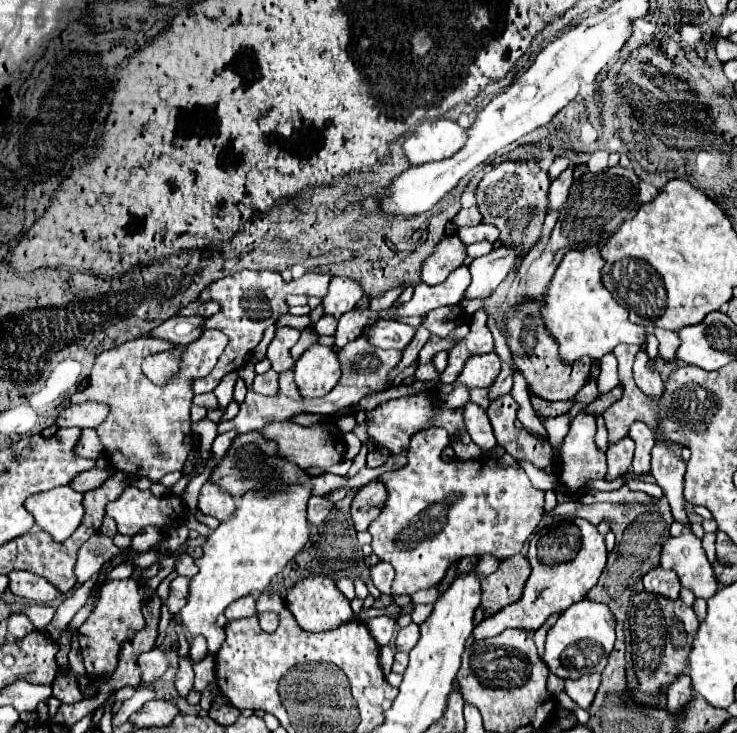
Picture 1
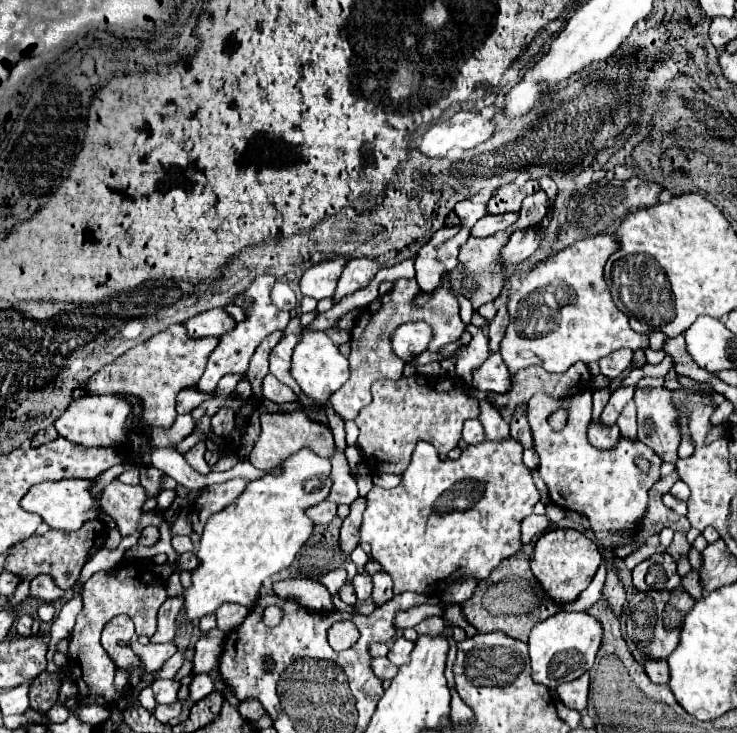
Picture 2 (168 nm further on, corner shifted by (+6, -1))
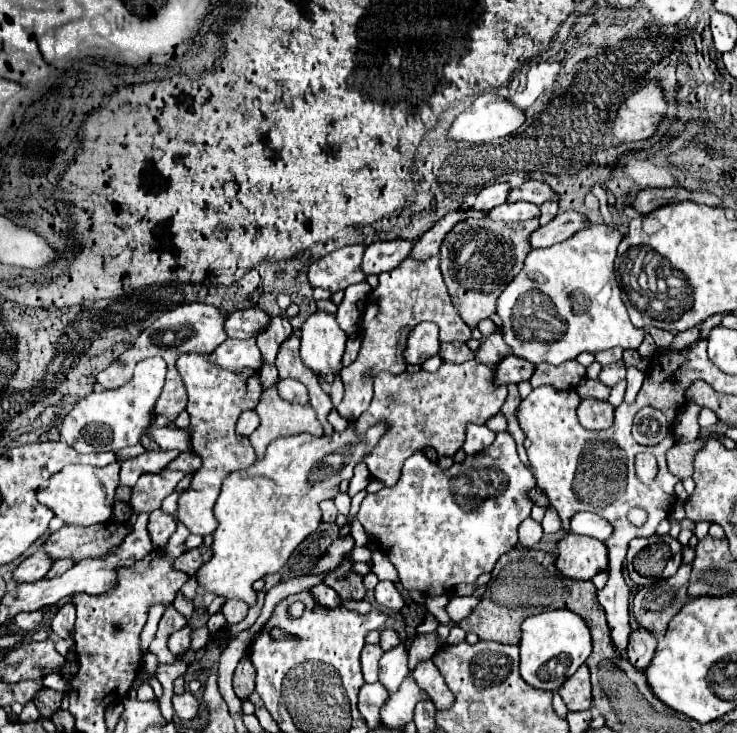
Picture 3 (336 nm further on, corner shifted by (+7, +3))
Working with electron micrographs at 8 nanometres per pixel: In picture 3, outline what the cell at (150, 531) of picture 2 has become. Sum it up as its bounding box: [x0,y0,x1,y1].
[147,510,175,550]

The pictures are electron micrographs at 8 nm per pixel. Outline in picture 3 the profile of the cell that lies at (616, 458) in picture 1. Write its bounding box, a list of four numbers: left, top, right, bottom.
[577,398,613,430]

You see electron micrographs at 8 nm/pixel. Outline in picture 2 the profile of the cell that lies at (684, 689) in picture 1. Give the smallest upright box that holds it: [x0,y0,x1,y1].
[644,658,668,684]

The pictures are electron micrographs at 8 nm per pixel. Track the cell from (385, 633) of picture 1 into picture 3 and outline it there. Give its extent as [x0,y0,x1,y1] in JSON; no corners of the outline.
[447,586,485,622]

